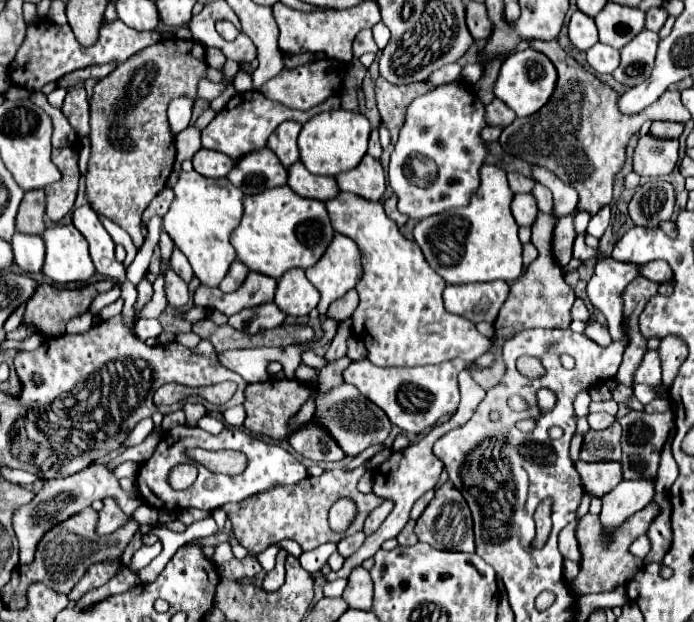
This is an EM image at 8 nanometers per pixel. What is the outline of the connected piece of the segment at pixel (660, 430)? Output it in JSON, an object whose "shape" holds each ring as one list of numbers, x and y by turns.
{"shape":[[630,411,624,417,610,417,608,413,590,413,588,423,592,429,604,429,610,427,614,421,622,425,622,467,624,467,624,479,638,479,648,477,654,479,658,465,660,465,660,453,668,439,668,433,672,429,674,413,646,413,646,411]]}

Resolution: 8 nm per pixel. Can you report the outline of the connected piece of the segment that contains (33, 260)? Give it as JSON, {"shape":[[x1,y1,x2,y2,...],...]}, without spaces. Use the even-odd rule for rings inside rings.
{"shape":[[16,233,12,237,14,263,22,269,22,273,40,273,44,267,44,241,38,235]]}

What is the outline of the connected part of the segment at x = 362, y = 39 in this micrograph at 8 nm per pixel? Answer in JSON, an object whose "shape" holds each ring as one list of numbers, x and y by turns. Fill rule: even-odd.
{"shape":[[372,29,360,31,360,33,356,35,356,39,354,39,354,57,360,57,360,55,364,55,364,53,368,53,368,51,378,53,378,45,376,45,376,41,374,41,374,37,372,37]]}

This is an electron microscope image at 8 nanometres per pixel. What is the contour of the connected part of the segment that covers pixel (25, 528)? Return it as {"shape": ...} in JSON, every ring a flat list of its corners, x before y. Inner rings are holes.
{"shape":[[90,465,90,467,82,469,80,473,66,477,66,479,48,479,44,483,44,489,40,493,36,493,34,501,30,505,16,509,16,513,14,513,14,531,16,531,18,543,20,543,20,563,32,561,32,555,36,551,36,543,48,531,48,527,54,527,56,523,64,521,66,517,82,511,94,499,104,499,104,497,112,497,126,515,132,515,134,509,138,505,142,505,140,495,122,491,114,473,110,469,106,469,104,465]]}

